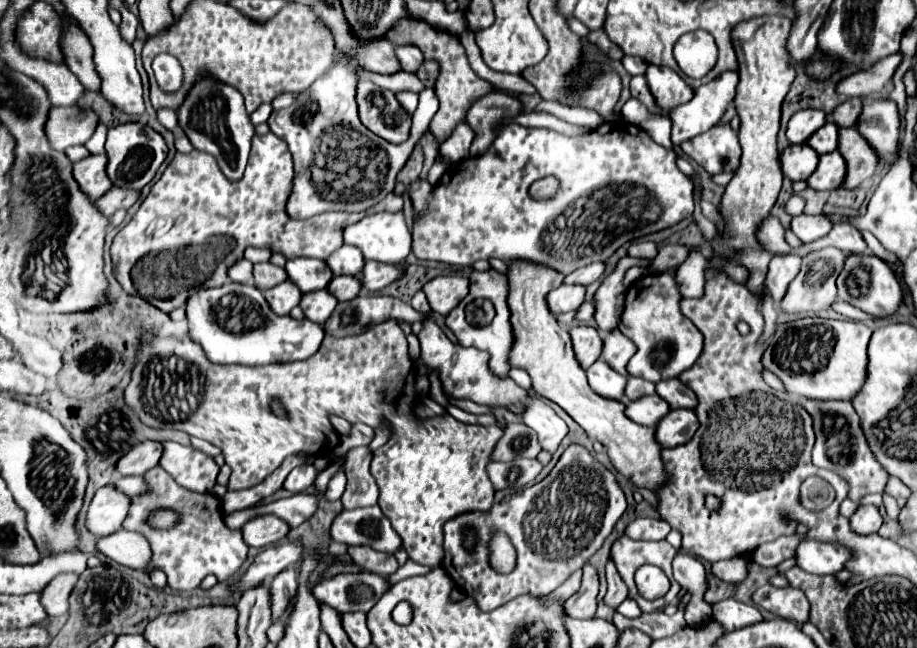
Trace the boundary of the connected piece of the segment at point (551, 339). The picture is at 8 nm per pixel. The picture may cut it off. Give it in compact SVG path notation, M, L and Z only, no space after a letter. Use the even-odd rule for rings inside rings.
M514 260L508 262L506 278L510 288L508 292L508 308L512 312L510 324L514 332L514 344L508 356L510 366L526 370L532 378L532 388L540 396L556 402L586 430L590 438L602 442L608 450L610 462L620 474L624 474L636 486L656 490L666 480L666 476L662 470L660 446L654 440L654 428L632 422L630 418L626 418L622 402L598 398L598 394L590 390L586 374L578 366L578 360L574 358L570 334L558 326L554 314L546 304L546 294L558 288L564 276L558 270L552 270L544 264Z

